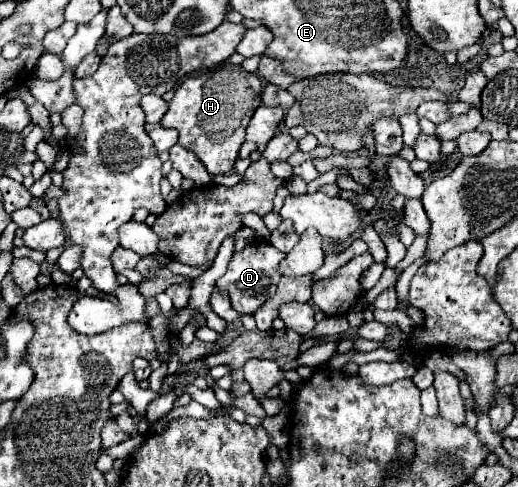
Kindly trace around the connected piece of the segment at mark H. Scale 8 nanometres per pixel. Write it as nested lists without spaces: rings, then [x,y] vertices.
[[[223,65],[185,79],[169,101],[169,111],[161,119],[161,125],[177,129],[179,145],[195,153],[211,175],[231,175],[243,145],[247,123],[259,105],[261,79],[237,65]]]

